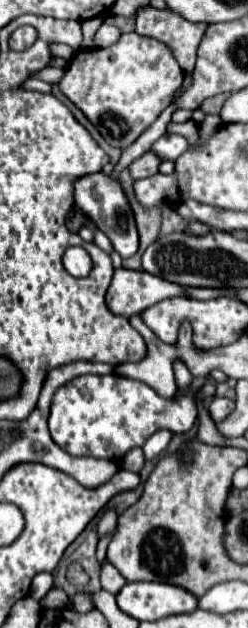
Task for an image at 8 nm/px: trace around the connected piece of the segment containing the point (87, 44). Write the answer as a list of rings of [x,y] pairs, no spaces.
[[[97,16],[89,22],[83,22],[83,34],[85,34],[85,40],[83,40],[83,48],[95,48],[93,44],[93,34],[97,32],[97,28],[103,24],[103,16]]]

